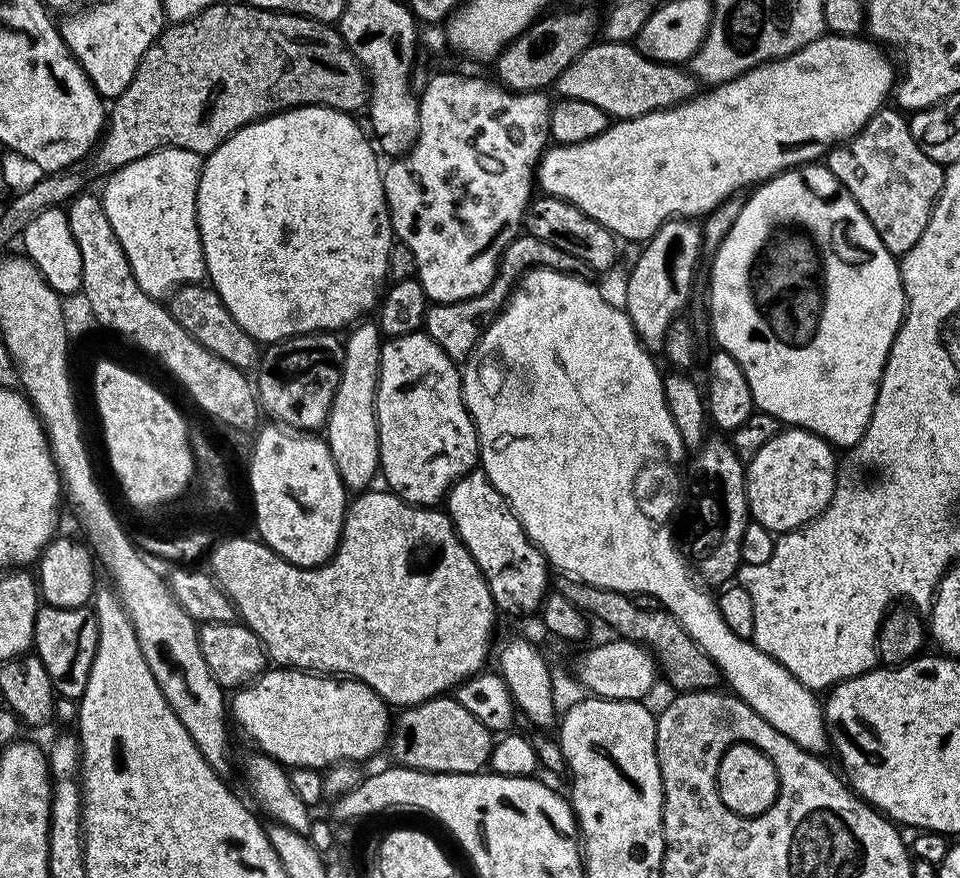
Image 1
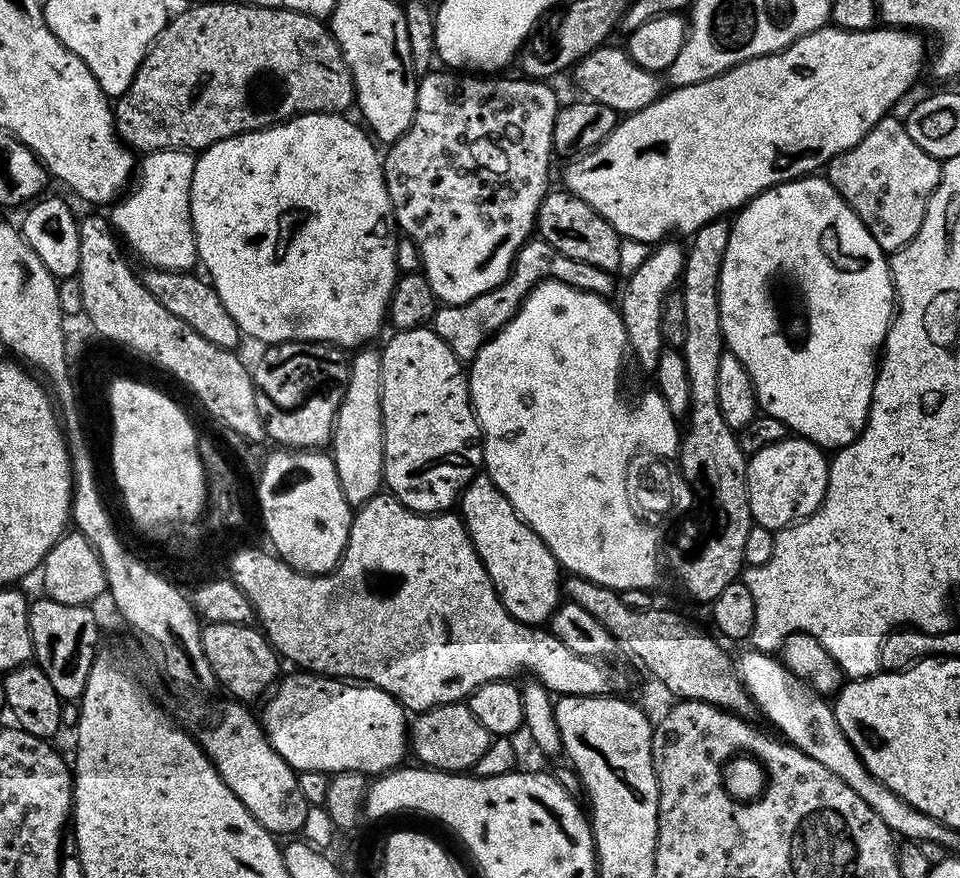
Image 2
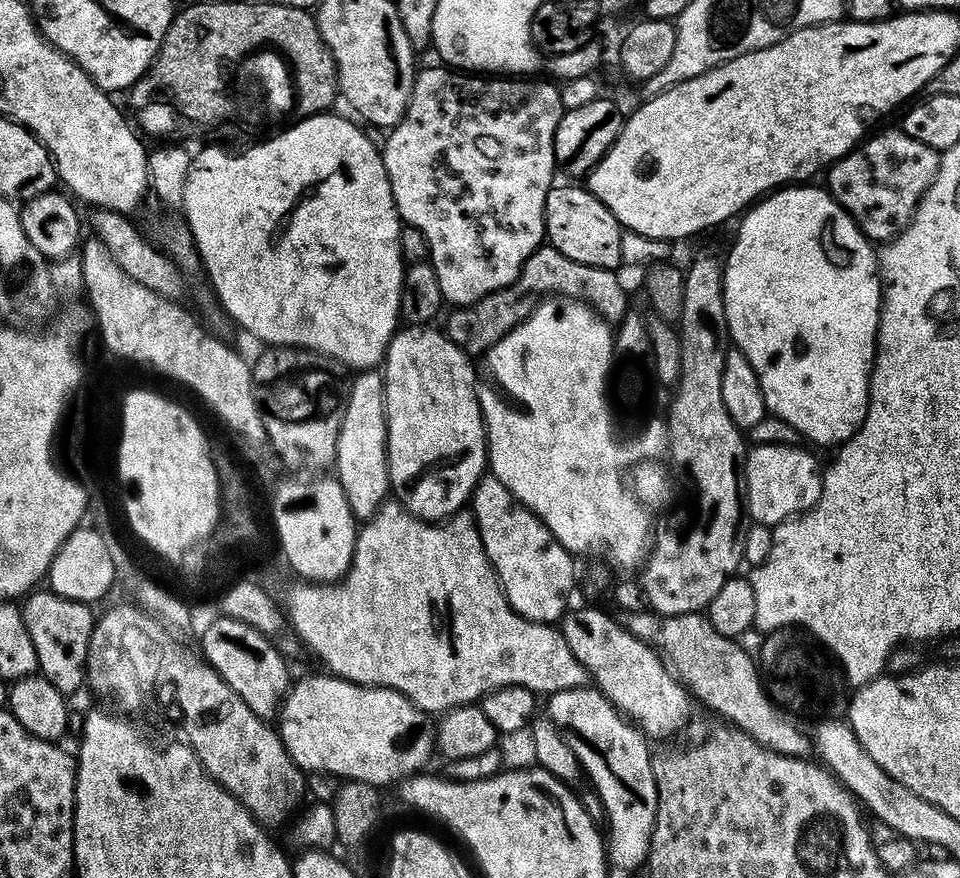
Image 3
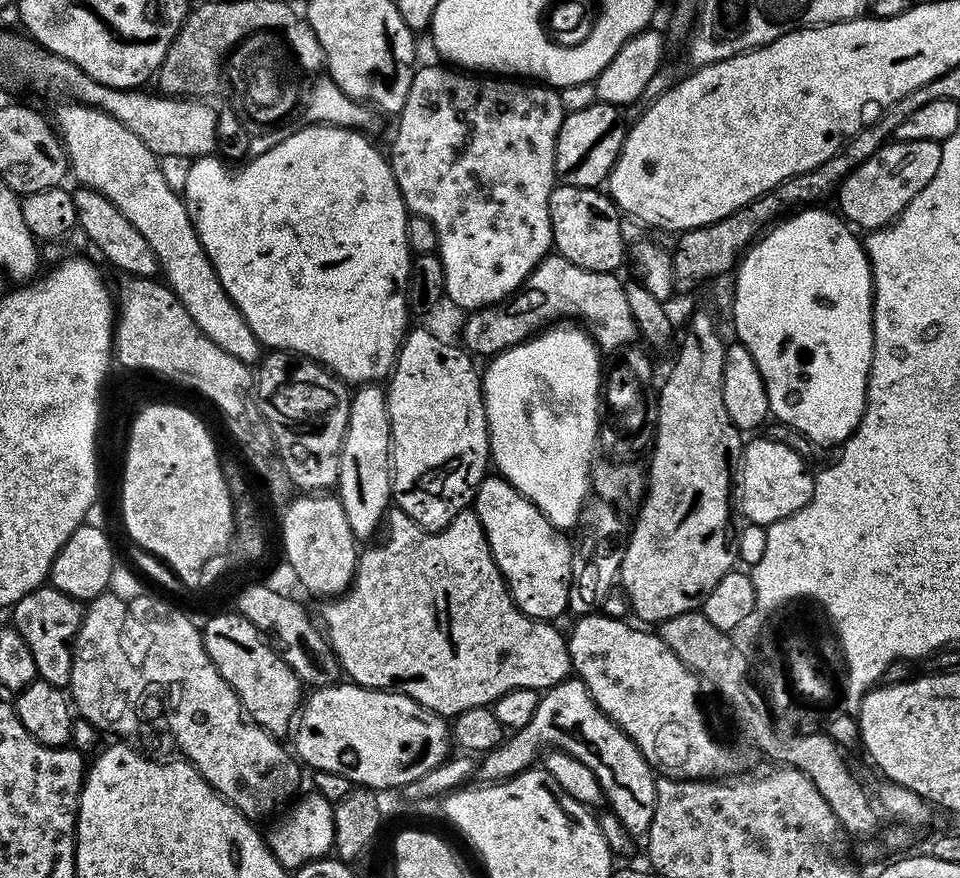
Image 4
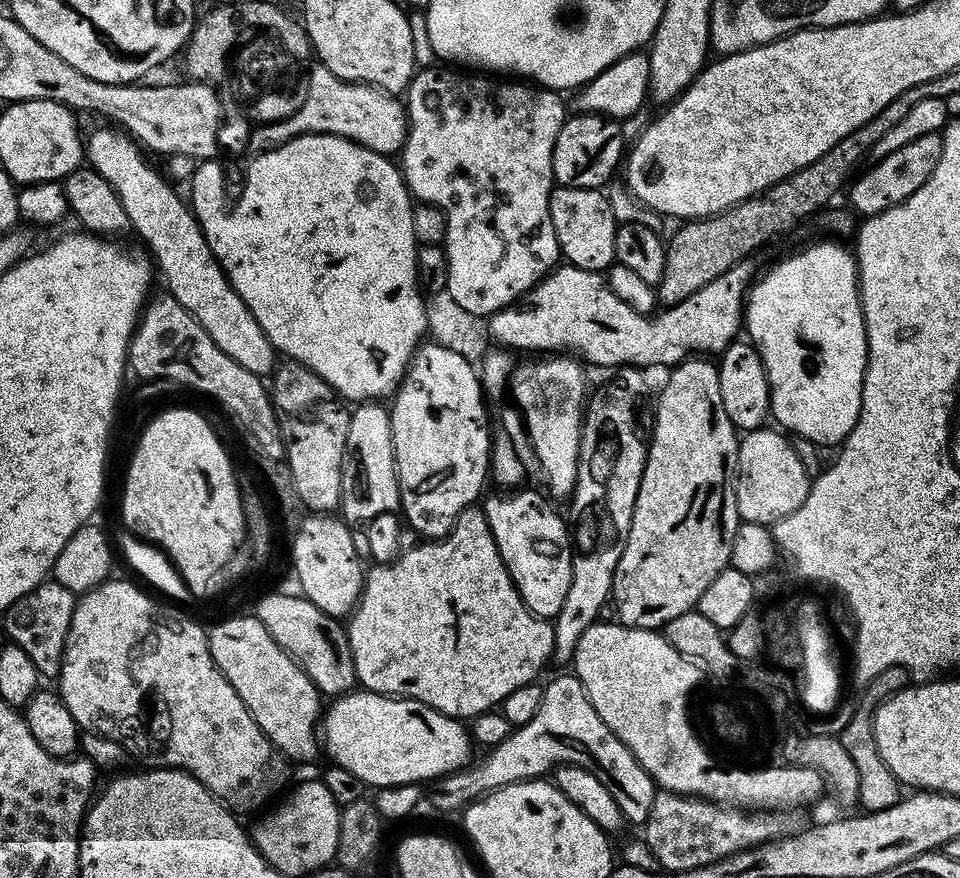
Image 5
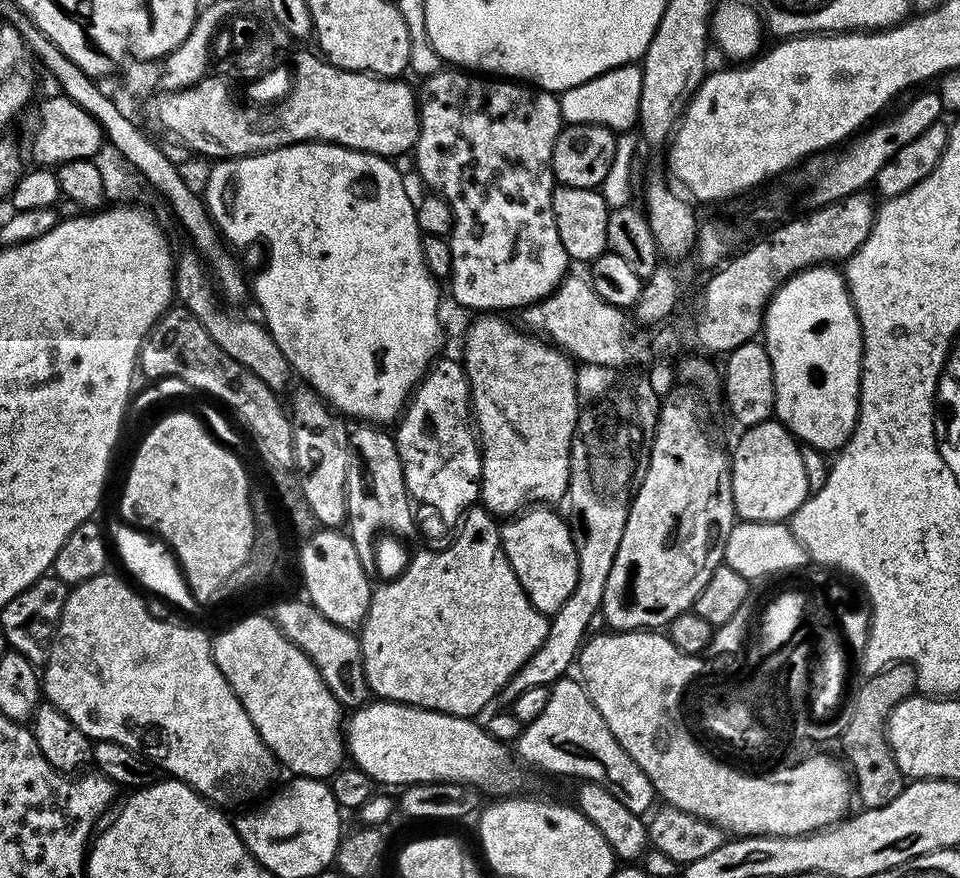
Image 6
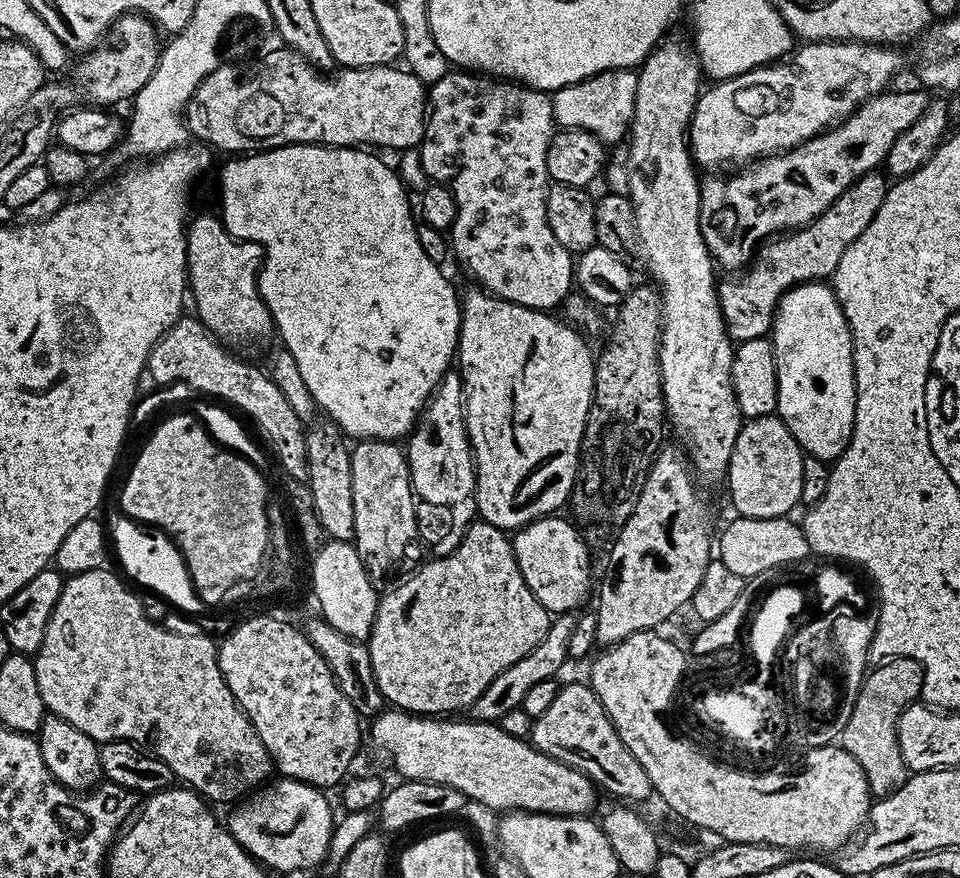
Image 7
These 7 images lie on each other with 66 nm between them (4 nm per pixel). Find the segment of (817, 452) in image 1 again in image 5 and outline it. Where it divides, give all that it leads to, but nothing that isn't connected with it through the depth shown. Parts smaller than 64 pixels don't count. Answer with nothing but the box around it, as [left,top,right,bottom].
[736,427,810,526]

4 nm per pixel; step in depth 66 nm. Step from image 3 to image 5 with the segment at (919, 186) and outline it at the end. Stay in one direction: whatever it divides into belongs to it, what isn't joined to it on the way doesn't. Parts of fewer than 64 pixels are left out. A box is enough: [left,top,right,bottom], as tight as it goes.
[847,132,943,218]

